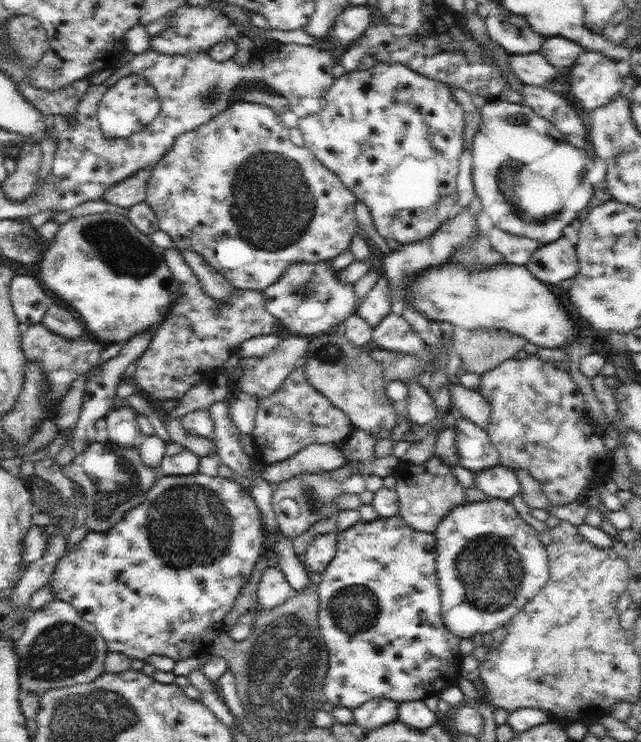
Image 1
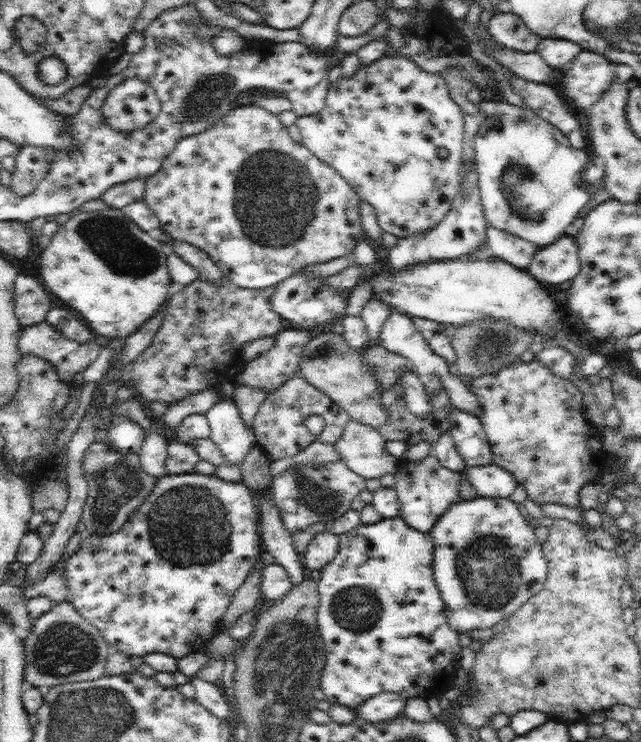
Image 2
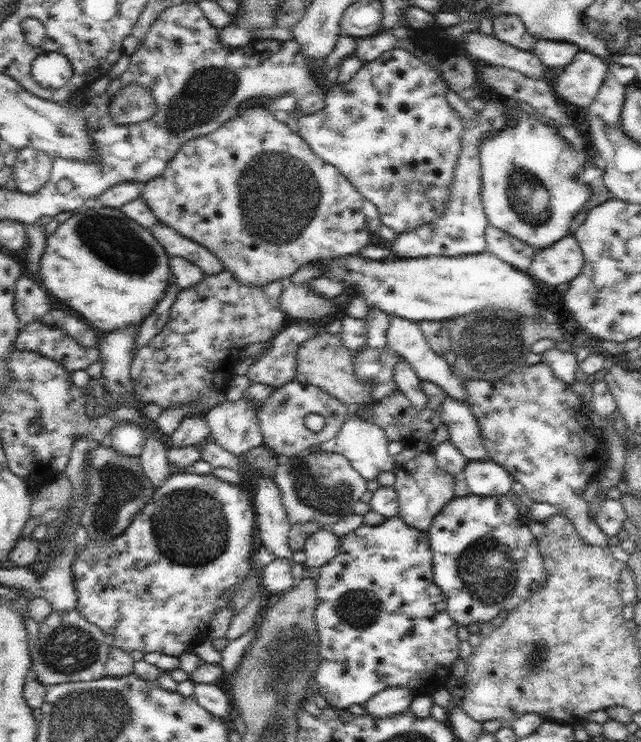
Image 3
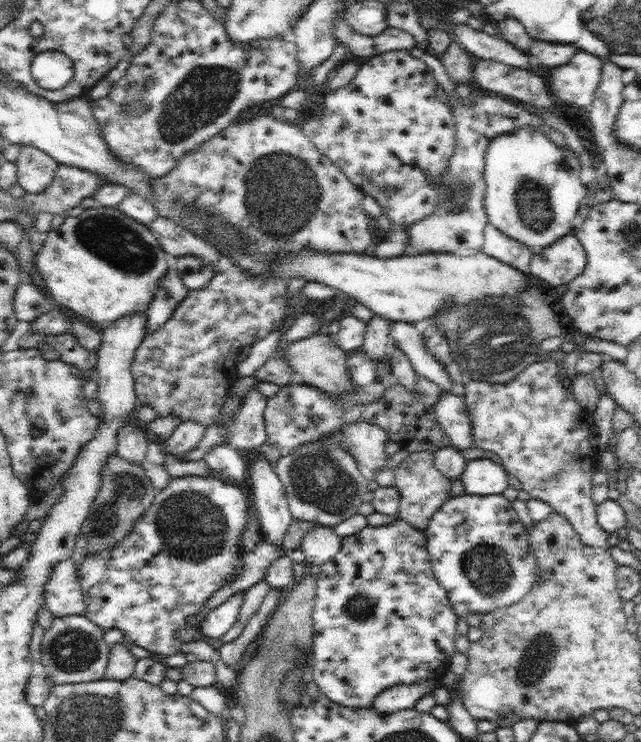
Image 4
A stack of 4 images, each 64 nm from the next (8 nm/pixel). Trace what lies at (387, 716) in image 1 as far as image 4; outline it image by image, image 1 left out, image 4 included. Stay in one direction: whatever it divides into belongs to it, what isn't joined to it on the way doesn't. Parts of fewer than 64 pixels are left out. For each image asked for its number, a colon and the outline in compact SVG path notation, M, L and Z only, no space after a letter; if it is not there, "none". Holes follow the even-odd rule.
2: M379 692L377 696L365 700L359 708L355 716L361 716L363 720L367 720L367 724L379 724L379 722L389 722L397 716L401 716L403 708L405 708L405 698L401 698L399 694L383 694Z
3: M387 688L377 692L367 704L365 712L373 718L391 718L397 712L409 710L409 704L415 700L415 694L407 688Z
4: M419 682L419 684L407 684L407 686L391 686L385 688L383 692L379 692L377 698L373 698L373 710L377 710L379 714L393 714L399 710L415 710L415 702L431 696L431 692L435 688L439 688L441 684L433 684L433 682Z

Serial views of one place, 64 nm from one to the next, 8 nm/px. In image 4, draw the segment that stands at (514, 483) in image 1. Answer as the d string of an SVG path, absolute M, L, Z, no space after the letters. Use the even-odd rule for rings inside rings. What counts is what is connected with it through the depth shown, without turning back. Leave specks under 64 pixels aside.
M485 458L467 462L467 466L459 478L465 486L465 494L471 494L471 496L503 494L507 490L505 468L491 460L485 460Z

